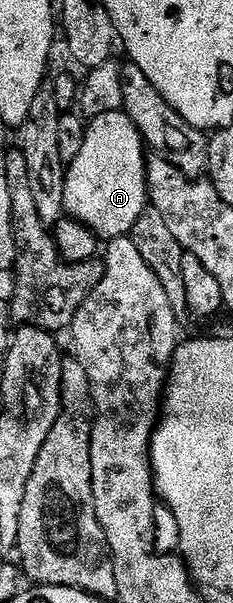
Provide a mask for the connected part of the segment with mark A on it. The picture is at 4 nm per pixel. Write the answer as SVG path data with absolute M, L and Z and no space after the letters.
M120 110L99 114L88 121L83 150L67 166L65 174L65 210L72 219L90 228L106 241L129 236L139 214L149 204L149 183L145 177L147 145L135 122Z

